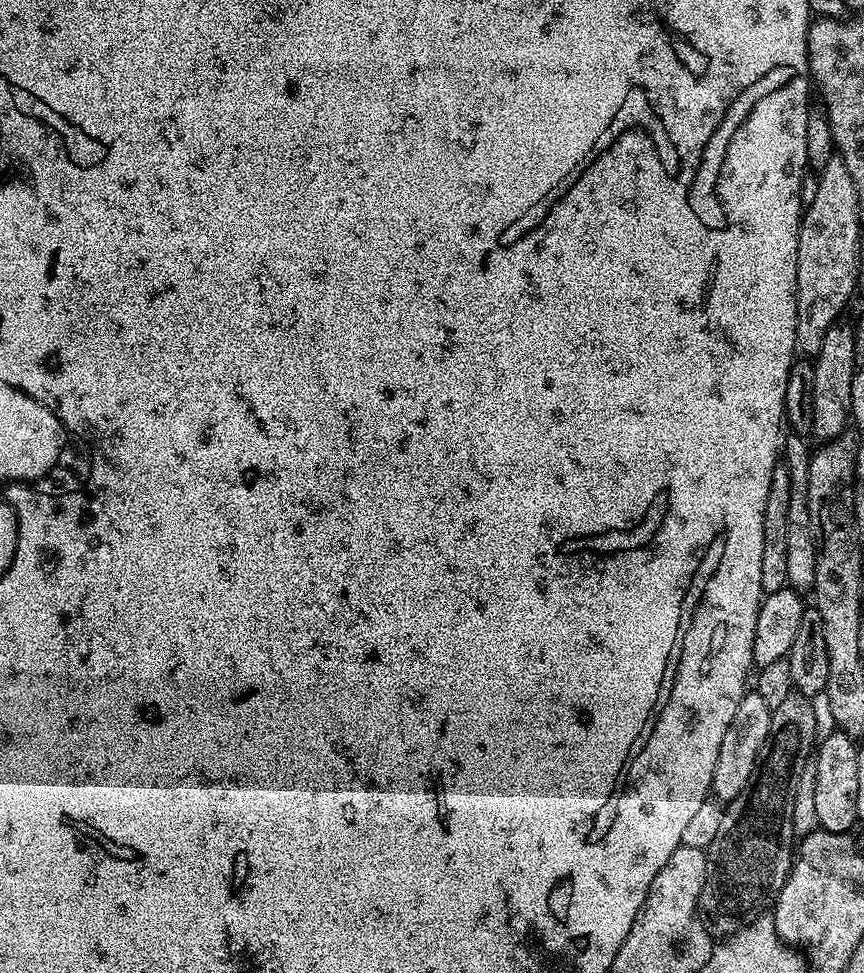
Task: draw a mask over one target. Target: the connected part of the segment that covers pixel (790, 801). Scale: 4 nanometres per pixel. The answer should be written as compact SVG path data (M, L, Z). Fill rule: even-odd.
M793 694L785 698L782 706L772 709L770 734L766 734L766 742L762 750L758 750L758 762L754 766L752 780L746 786L746 790L738 794L738 798L727 801L722 826L718 826L718 834L714 842L710 842L710 846L706 849L708 869L706 882L702 886L700 895L699 911L713 933L721 932L721 937L727 938L733 936L739 928L753 924L759 916L769 911L770 905L780 895L780 888L788 881L794 859L792 819L794 818L796 782L802 761L808 762L813 759L817 744L814 710L809 697Z

